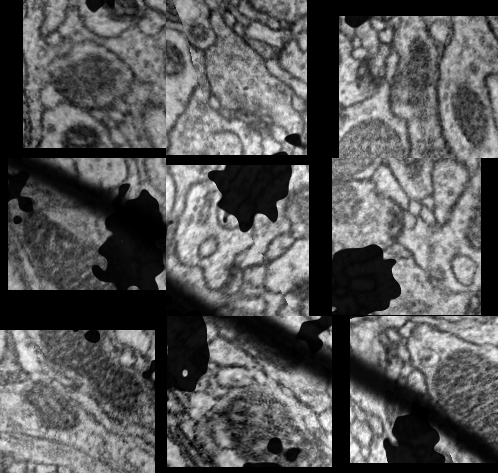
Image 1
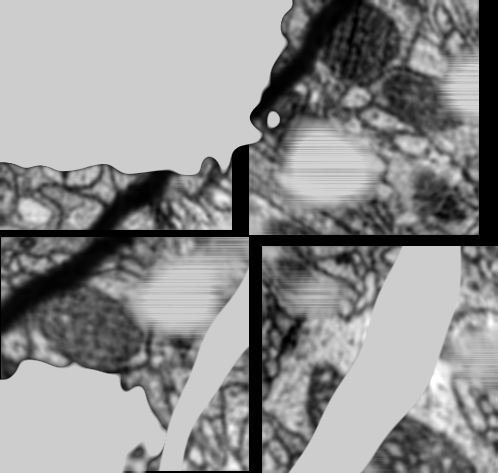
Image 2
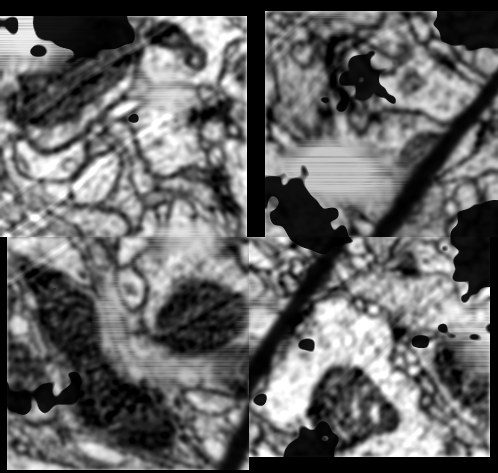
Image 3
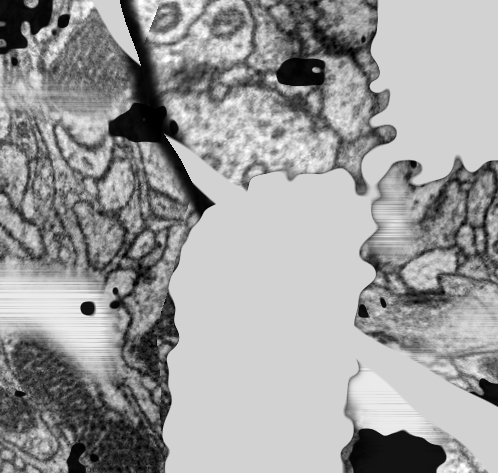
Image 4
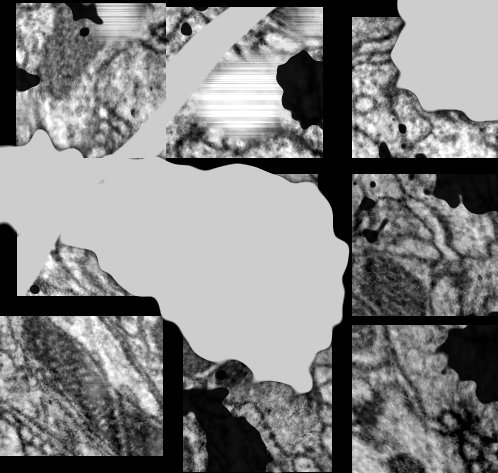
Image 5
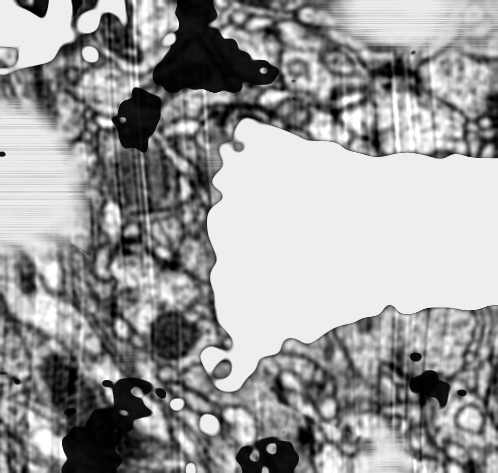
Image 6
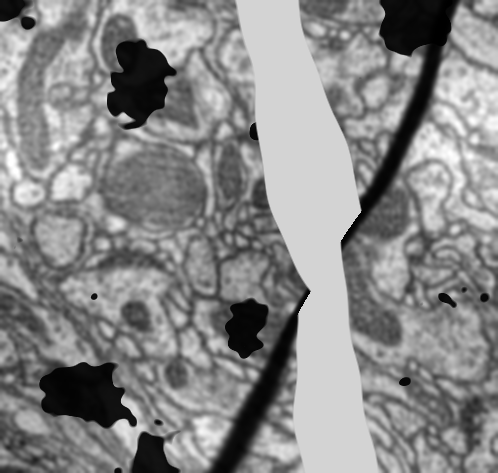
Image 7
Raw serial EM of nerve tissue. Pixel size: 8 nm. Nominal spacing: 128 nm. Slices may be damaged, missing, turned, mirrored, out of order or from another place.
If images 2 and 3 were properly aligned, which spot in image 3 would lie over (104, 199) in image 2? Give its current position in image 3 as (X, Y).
(125, 201)

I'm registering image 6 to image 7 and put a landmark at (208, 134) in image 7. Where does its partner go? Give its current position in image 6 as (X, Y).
(188, 119)

